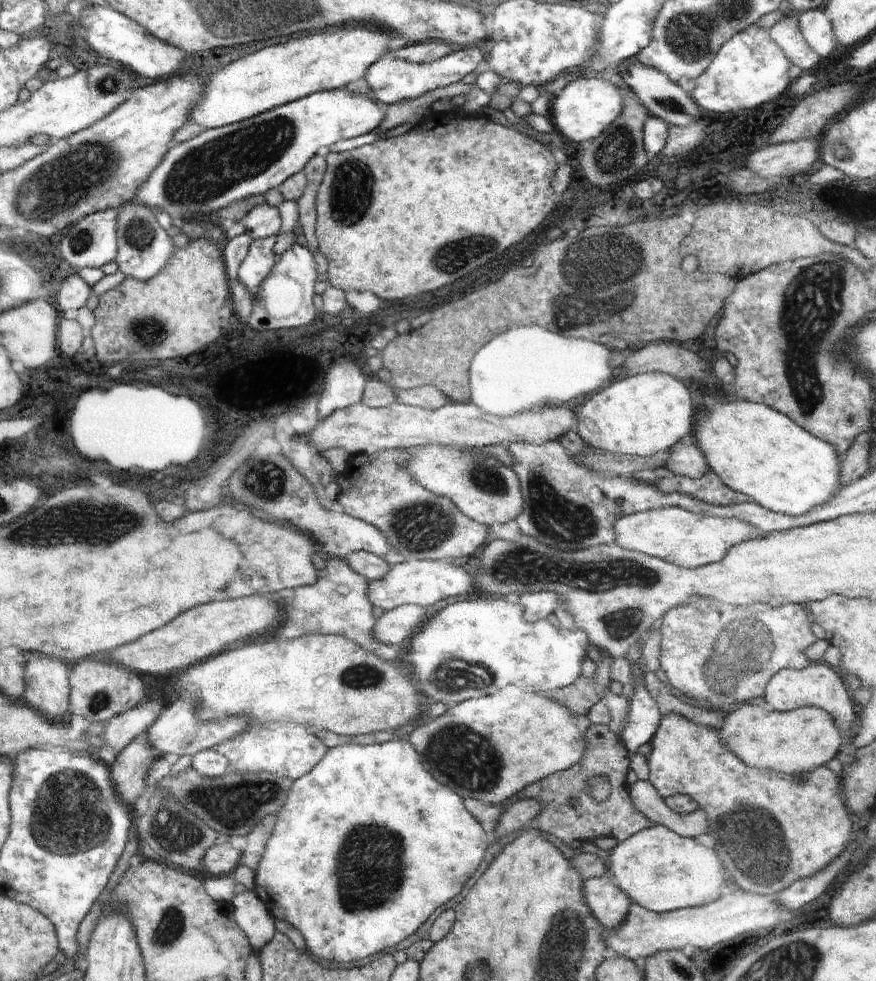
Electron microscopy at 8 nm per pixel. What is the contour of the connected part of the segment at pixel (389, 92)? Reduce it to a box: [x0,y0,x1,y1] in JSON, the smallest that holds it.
[365,47,484,104]

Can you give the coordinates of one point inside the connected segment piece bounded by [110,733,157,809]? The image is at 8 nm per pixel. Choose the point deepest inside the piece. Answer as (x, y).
(129, 771)

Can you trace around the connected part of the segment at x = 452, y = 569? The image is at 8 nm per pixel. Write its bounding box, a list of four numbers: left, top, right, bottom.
[367,559,472,611]

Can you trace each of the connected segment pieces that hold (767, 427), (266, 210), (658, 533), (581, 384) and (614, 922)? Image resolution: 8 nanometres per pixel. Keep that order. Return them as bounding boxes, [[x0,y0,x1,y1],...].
[[693,395,842,515],[240,202,281,241],[614,507,762,569],[470,326,618,417],[584,876,630,929]]

